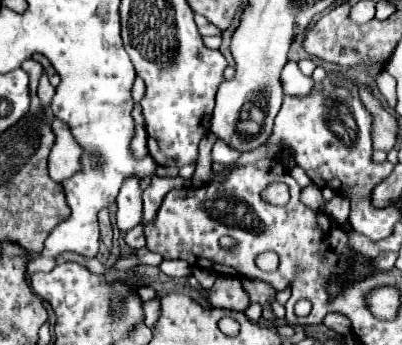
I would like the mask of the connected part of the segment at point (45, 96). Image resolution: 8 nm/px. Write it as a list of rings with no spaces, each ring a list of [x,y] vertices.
[[[43,74],[41,82],[39,82],[39,90],[37,90],[37,96],[39,96],[39,100],[41,100],[41,106],[43,106],[45,110],[49,110],[49,102],[53,100],[53,94],[55,94],[55,88],[51,86],[51,82],[49,82],[47,74]]]

